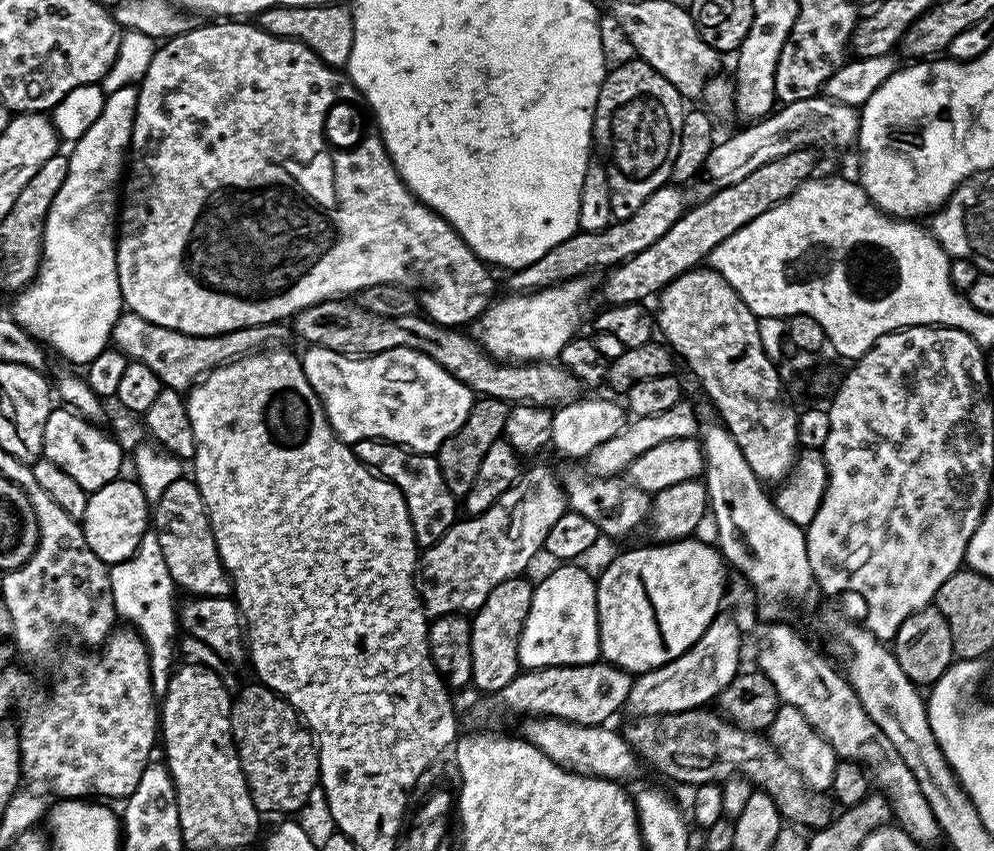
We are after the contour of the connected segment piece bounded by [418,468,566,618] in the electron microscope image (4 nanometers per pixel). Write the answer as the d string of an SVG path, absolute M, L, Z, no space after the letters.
M532 468L523 473L490 510L486 510L480 516L468 516L457 519L438 542L434 542L429 548L423 549L418 560L418 591L420 600L424 604L424 610L429 617L448 616L451 612L461 614L475 613L476 609L486 602L490 590L498 586L498 582L506 582L511 576L521 575L524 567L535 558L541 555L546 534L550 534L550 526L562 518L566 510L565 485L548 468Z

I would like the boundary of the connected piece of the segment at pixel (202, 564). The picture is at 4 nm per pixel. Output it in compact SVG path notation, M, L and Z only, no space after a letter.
M181 478L170 483L162 496L154 501L150 524L158 538L158 546L162 546L166 570L170 570L173 585L181 593L188 592L184 594L189 597L232 596L232 580L218 554L208 511L195 479Z

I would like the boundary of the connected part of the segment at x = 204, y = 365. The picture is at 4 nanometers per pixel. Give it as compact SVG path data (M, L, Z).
M124 310L121 311L112 331L111 343L124 353L129 361L150 366L150 370L158 374L163 387L188 390L220 365L249 356L251 352L283 345L287 336L290 336L290 328L284 322L246 326L242 330L230 330L226 334L213 336L191 336L178 330L170 330L166 326L154 326L154 322L146 322L146 318Z

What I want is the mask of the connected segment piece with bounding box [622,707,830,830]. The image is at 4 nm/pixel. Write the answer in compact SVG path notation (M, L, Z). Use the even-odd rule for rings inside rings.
M701 707L682 713L632 718L622 728L622 735L643 761L649 760L662 775L680 784L720 784L739 774L751 781L759 791L774 798L774 806L778 806L785 821L808 830L828 827L829 797L809 788L787 758L772 745L771 739L739 728L731 720L725 720L719 711L708 711L707 707Z

